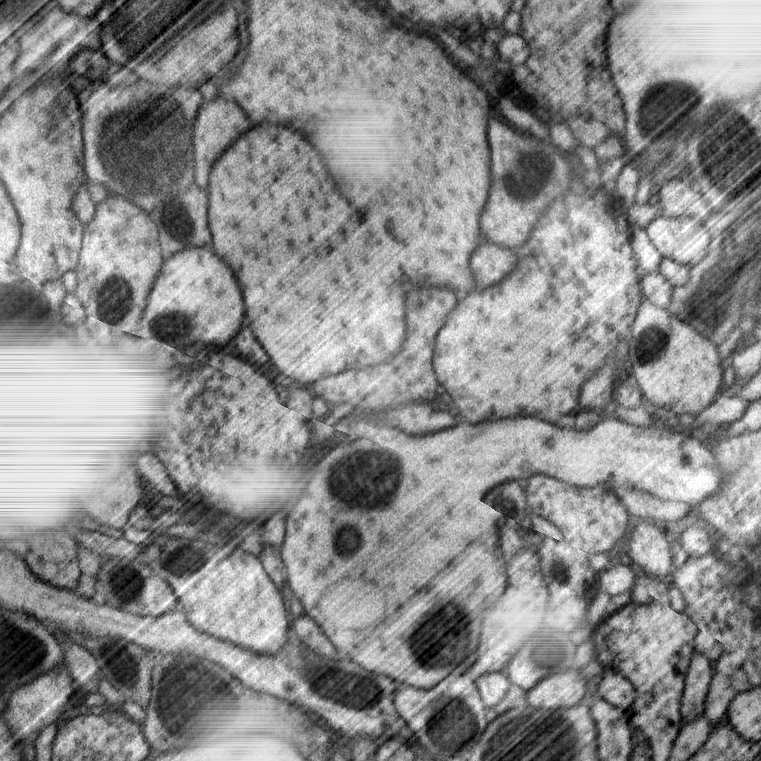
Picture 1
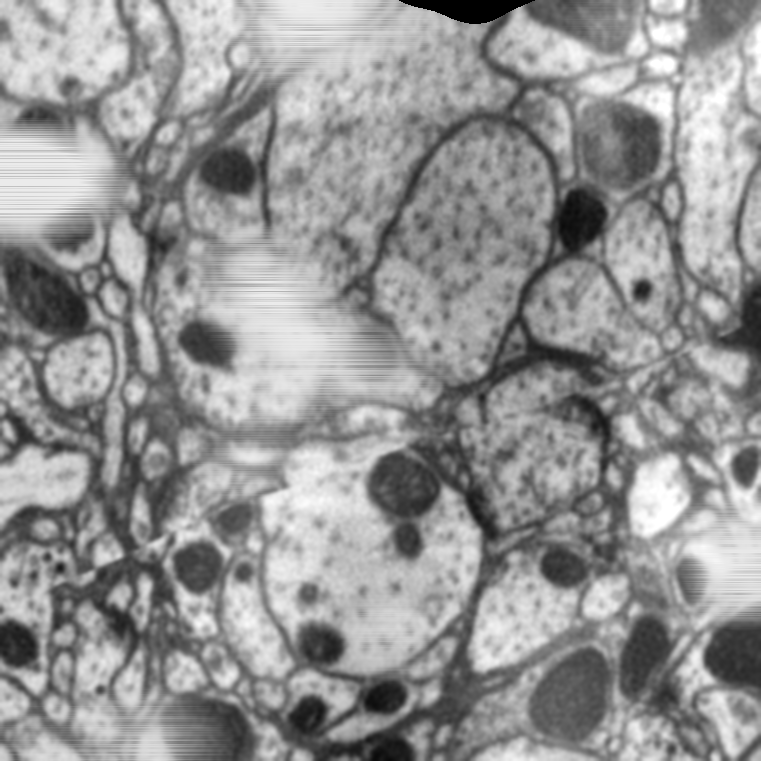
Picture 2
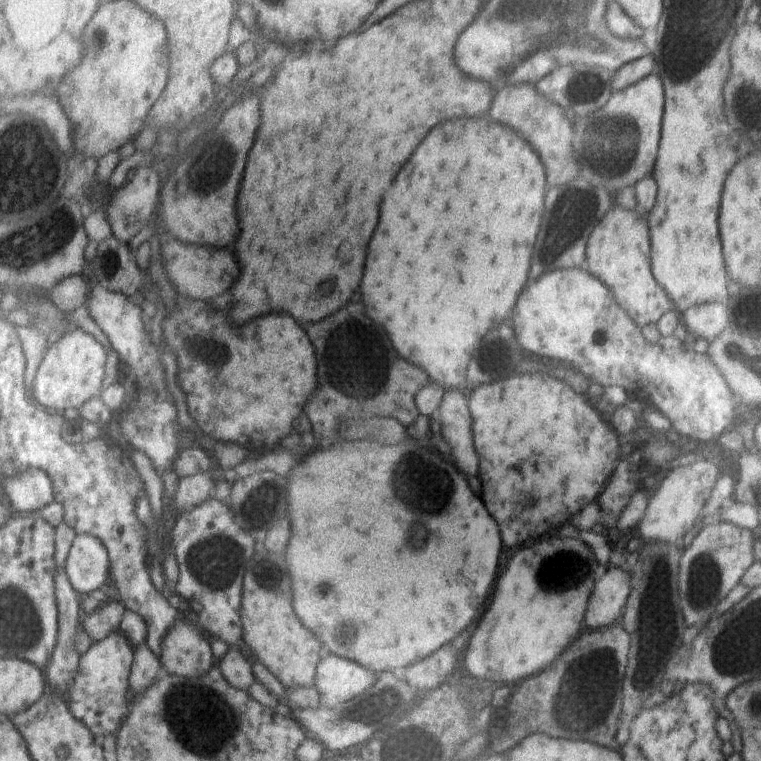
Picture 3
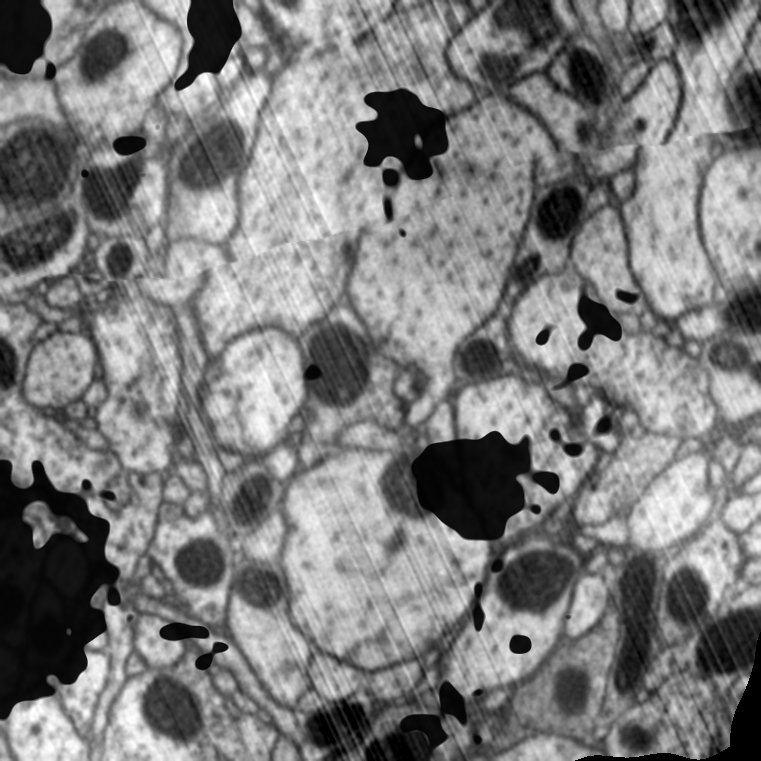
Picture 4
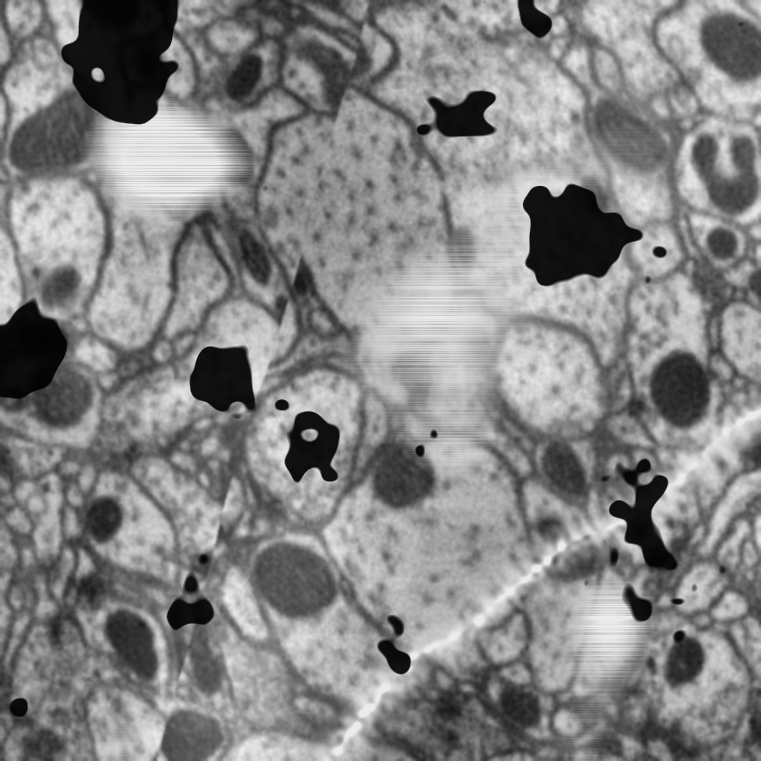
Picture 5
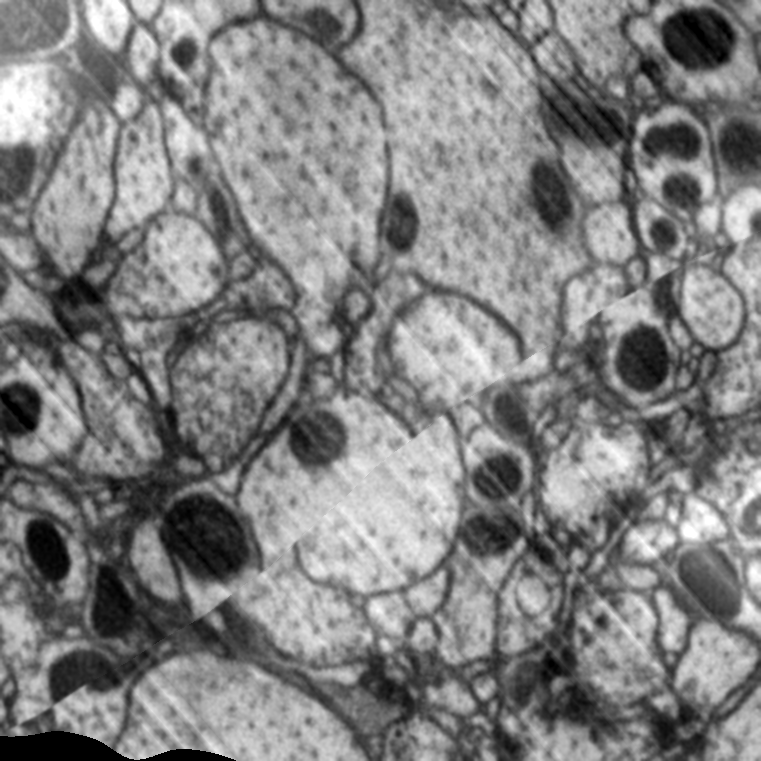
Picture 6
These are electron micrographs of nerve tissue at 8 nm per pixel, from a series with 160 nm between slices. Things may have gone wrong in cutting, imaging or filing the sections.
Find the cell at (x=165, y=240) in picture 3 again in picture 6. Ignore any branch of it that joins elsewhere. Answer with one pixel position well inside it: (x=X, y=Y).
(x=609, y=231)

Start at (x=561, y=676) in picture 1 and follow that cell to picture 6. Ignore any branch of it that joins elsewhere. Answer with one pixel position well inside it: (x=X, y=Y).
(x=649, y=540)

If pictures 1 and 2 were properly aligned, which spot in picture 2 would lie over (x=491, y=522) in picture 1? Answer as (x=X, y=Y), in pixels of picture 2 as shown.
(x=267, y=521)

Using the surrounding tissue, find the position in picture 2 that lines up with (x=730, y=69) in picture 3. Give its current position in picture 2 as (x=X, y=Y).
(x=744, y=63)

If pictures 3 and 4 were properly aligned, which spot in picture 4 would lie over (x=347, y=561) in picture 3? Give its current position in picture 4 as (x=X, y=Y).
(x=334, y=564)

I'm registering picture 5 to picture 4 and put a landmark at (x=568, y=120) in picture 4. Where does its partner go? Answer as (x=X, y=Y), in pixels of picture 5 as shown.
(x=252, y=151)

